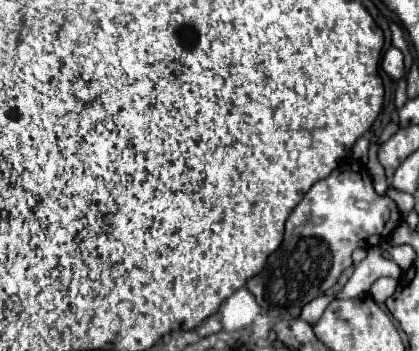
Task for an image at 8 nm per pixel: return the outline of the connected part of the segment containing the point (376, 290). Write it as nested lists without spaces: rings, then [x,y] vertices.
[[[382,277],[382,279],[378,279],[378,281],[372,285],[370,295],[372,295],[372,299],[374,299],[378,305],[382,305],[382,303],[394,293],[396,285],[398,285],[396,279],[392,279],[392,277]]]

